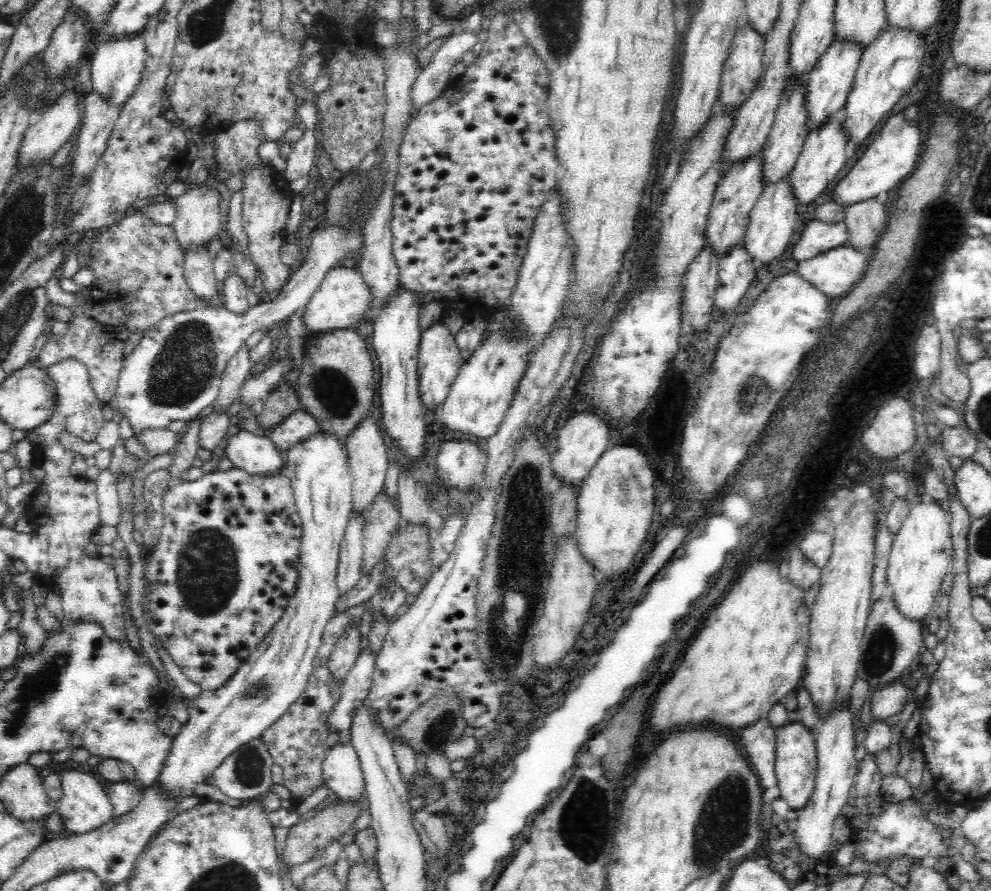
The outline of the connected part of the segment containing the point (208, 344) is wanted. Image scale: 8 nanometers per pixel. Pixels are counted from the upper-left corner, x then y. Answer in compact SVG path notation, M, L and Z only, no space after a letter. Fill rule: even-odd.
M330 225L312 233L305 244L309 253L304 263L293 268L289 281L284 288L272 298L272 301L259 303L248 307L246 312L236 314L223 305L211 306L207 309L197 307L194 310L173 314L152 324L144 333L139 344L126 357L123 358L123 367L117 382L116 397L119 408L132 428L133 434L138 436L141 432L168 429L174 420L190 421L207 407L212 405L219 397L222 374L228 361L240 350L252 334L271 329L274 324L287 319L296 311L304 308L316 292L319 284L324 280L331 268L344 265L350 254L362 256L363 231L354 227L338 227Z

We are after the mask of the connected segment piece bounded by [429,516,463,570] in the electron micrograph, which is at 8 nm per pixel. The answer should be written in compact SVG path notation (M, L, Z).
M460 516L444 517L444 528L442 530L433 530L430 534L430 554L434 559L434 569L438 570L441 564L446 561L452 550L455 548L455 541L463 528L462 518Z

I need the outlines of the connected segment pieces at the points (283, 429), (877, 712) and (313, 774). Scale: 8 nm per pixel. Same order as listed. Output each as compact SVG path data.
M298 403L298 408L282 418L276 426L270 428L270 440L278 447L282 453L290 446L302 442L304 438L310 438L310 434L316 434L321 430L316 419L304 410L302 403Z
M897 680L877 690L871 696L870 711L874 720L884 721L890 716L901 712L906 706L908 690L905 680Z
M365 603L354 605L353 608L350 608L348 612L344 614L338 614L333 616L327 623L320 638L320 646L314 656L310 677L307 681L306 689L300 695L300 698L296 700L294 704L289 706L289 709L286 711L286 714L283 714L276 723L270 726L269 729L266 729L260 736L260 741L266 746L266 750L270 753L272 757L273 764L278 764L283 770L283 780L281 785L285 786L290 792L290 802L292 802L294 808L299 806L304 802L319 786L324 784L322 765L327 753L328 747L326 746L326 740L328 740L328 735L330 734L328 719L329 714L334 710L334 707L337 705L338 699L342 694L342 686L344 682L334 679L334 675L330 672L328 666L328 659L332 649L335 647L337 636L342 634L342 628L350 622L355 622L355 624L360 624L360 618L364 614Z

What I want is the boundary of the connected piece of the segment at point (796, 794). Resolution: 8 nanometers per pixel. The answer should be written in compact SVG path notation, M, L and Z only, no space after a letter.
M787 722L774 730L774 772L778 796L785 800L792 810L799 810L808 802L814 790L816 774L816 745L812 732L802 723Z

